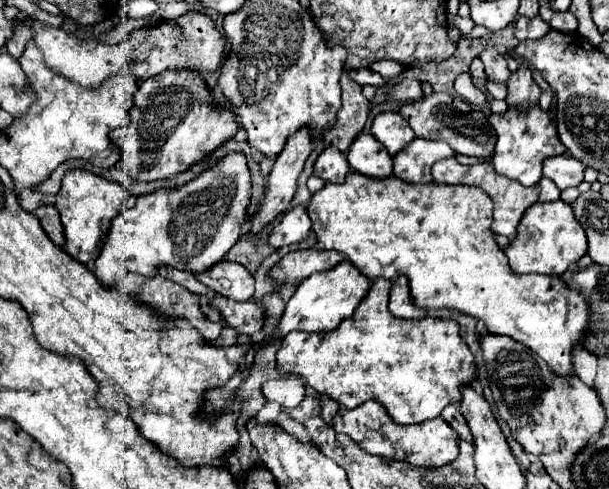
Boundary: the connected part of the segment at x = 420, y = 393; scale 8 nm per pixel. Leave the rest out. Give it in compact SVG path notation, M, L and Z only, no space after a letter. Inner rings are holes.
M375 279L369 293L355 309L349 319L343 319L341 325L327 333L289 333L285 335L281 349L277 353L277 369L281 375L303 377L317 393L327 395L339 405L353 409L361 403L373 399L383 403L391 419L399 425L421 423L435 419L445 405L459 403L461 383L471 383L475 377L475 361L469 347L459 337L459 323L453 319L399 319L389 313L389 293L391 281Z

